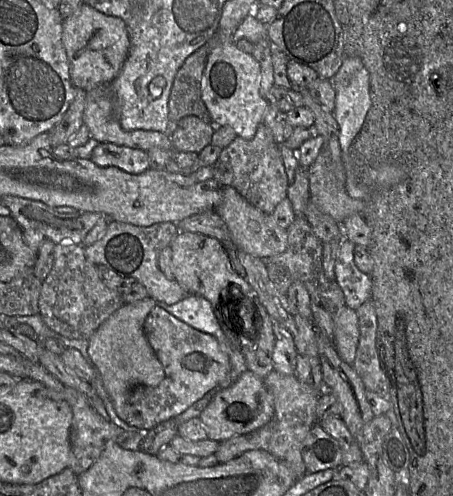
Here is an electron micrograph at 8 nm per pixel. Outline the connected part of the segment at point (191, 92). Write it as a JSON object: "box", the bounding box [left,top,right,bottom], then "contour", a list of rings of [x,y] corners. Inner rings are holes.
{"box":[169,45,212,133],"contour":[[[203,45],[184,61],[178,70],[169,95],[169,133],[175,130],[178,121],[185,116],[196,116],[212,123],[211,116],[201,99],[201,80],[208,52]]]}

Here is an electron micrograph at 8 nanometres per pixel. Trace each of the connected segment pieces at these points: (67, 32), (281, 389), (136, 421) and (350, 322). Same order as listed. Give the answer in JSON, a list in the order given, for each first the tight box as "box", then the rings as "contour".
[{"box":[62,3,129,91],"contour":[[[82,3],[79,9],[62,22],[62,43],[69,63],[71,81],[76,89],[88,91],[101,84],[110,84],[125,63],[129,48],[129,31],[119,17],[105,15],[88,4]]]},{"box":[214,370,322,480],"contour":[[[275,370],[263,379],[263,383],[273,398],[272,419],[261,428],[220,442],[214,454],[219,463],[225,463],[250,450],[264,450],[278,459],[299,480],[307,474],[302,447],[309,431],[317,423],[316,406],[322,391],[300,382],[295,375],[285,375]]]},{"box":[88,298,164,431],"contour":[[[145,298],[127,303],[112,313],[88,339],[88,355],[98,368],[103,386],[113,402],[120,419],[141,431],[148,431],[160,423],[146,420],[145,417],[128,402],[128,394],[139,385],[155,387],[164,379],[164,369],[144,334],[144,322],[155,306],[155,300]]]},{"box":[333,306,359,365],"contour":[[[344,306],[334,317],[333,345],[339,357],[352,365],[359,343],[359,325],[355,310]]]}]

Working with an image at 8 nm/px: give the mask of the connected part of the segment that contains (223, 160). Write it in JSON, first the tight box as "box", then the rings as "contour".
{"box":[213,123,288,214],"contour":[[[264,123],[257,126],[255,136],[246,140],[240,136],[222,149],[213,165],[213,179],[221,186],[233,187],[244,199],[260,211],[271,214],[287,196],[288,180],[278,145]]]}

